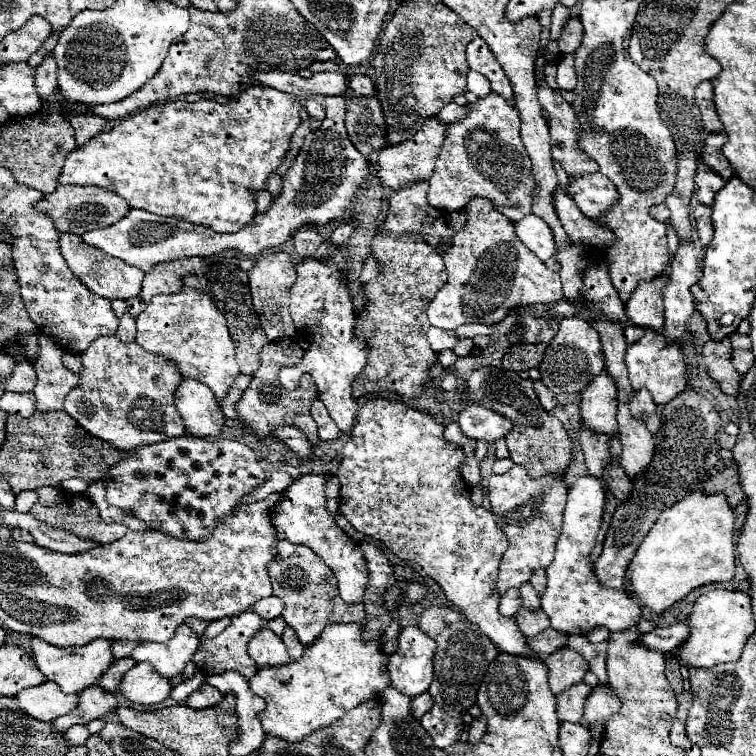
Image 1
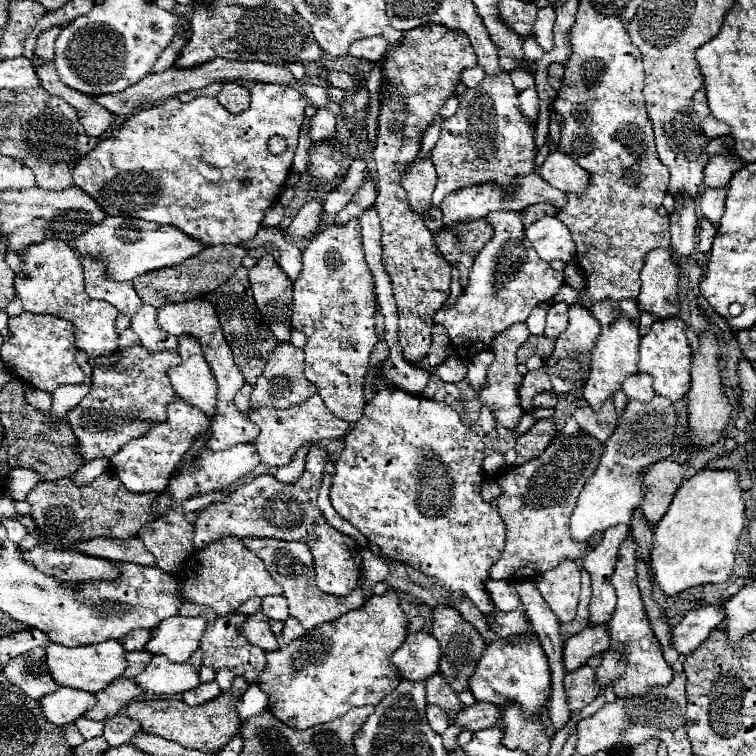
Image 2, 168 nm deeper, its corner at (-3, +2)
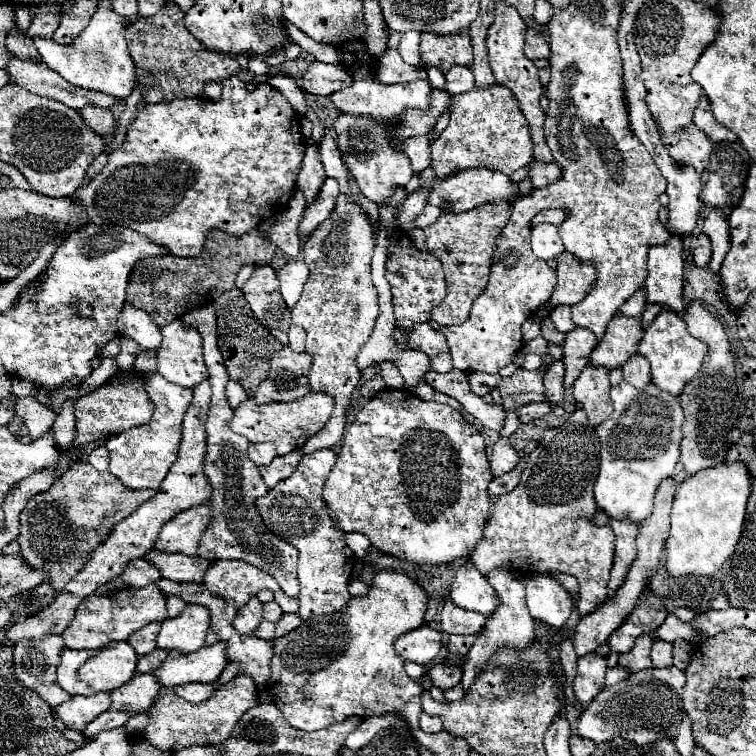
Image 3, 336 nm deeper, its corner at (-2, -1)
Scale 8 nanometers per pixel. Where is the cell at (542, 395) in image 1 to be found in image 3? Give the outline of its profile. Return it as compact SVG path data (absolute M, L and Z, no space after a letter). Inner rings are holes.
M529 403L517 409L517 417L521 419L521 423L531 423L543 415L547 415L551 411L549 403Z

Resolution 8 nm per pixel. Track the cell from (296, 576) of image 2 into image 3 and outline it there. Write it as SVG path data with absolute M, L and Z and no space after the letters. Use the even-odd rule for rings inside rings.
M207 305L207 307L199 307L199 309L185 313L181 319L185 325L191 325L193 329L197 329L203 337L203 355L205 355L205 363L209 369L209 381L213 387L211 407L209 407L209 415L207 415L207 455L205 455L205 463L203 463L203 471L213 489L213 493L209 497L211 521L201 535L199 555L203 559L211 559L211 561L217 561L217 559L247 561L263 571L269 571L269 575L273 575L279 581L281 589L287 595L297 597L299 595L297 549L293 545L281 541L279 537L275 537L263 525L263 519L255 507L255 501L259 497L263 497L269 489L265 487L257 465L247 457L249 441L243 435L237 435L229 429L233 409L229 407L227 397L225 397L225 385L229 381L229 375L225 371L225 365L223 365L225 361L223 361L219 345L217 345L217 311L213 305Z

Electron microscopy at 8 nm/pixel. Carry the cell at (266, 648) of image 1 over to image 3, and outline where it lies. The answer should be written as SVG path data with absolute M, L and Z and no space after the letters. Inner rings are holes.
M257 597L249 599L249 603L245 603L245 607L241 607L241 609L237 611L237 617L233 619L235 631L241 633L241 635L251 635L253 629L255 629L255 627L261 623L261 619L263 619L261 609L263 609L263 603L261 603Z

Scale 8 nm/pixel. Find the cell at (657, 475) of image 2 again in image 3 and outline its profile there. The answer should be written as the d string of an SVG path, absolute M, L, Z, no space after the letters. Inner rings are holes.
M665 479L655 495L655 507L653 513L649 515L649 519L643 519L639 523L639 535L637 535L637 559L633 561L633 565L629 567L629 573L623 579L621 589L617 589L613 595L609 595L605 599L603 607L597 607L597 611L581 617L579 625L577 625L577 633L573 637L573 645L577 655L587 655L593 653L599 645L607 643L609 635L625 621L625 617L635 609L641 593L647 589L647 585L651 583L651 579L655 577L657 569L659 569L659 557L663 551L663 543L667 539L669 533L669 513L671 513L671 503L673 503L673 493L675 493L675 481L673 479Z

